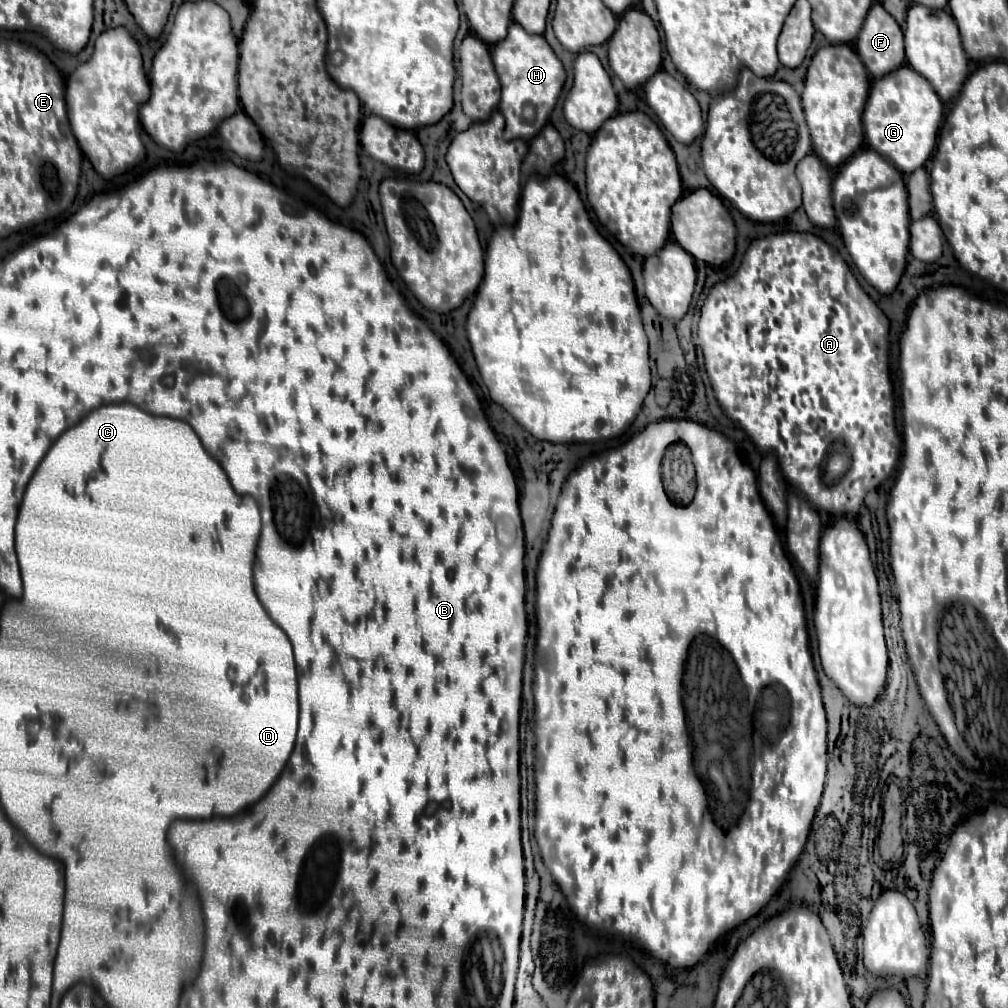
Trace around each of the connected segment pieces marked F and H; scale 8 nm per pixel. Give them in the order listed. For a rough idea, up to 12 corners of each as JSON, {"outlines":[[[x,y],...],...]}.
{"outlines":[[[879,2],[855,50],[873,78],[905,64],[903,30]],[[515,22],[491,56],[505,138],[549,120],[565,68]]]}

